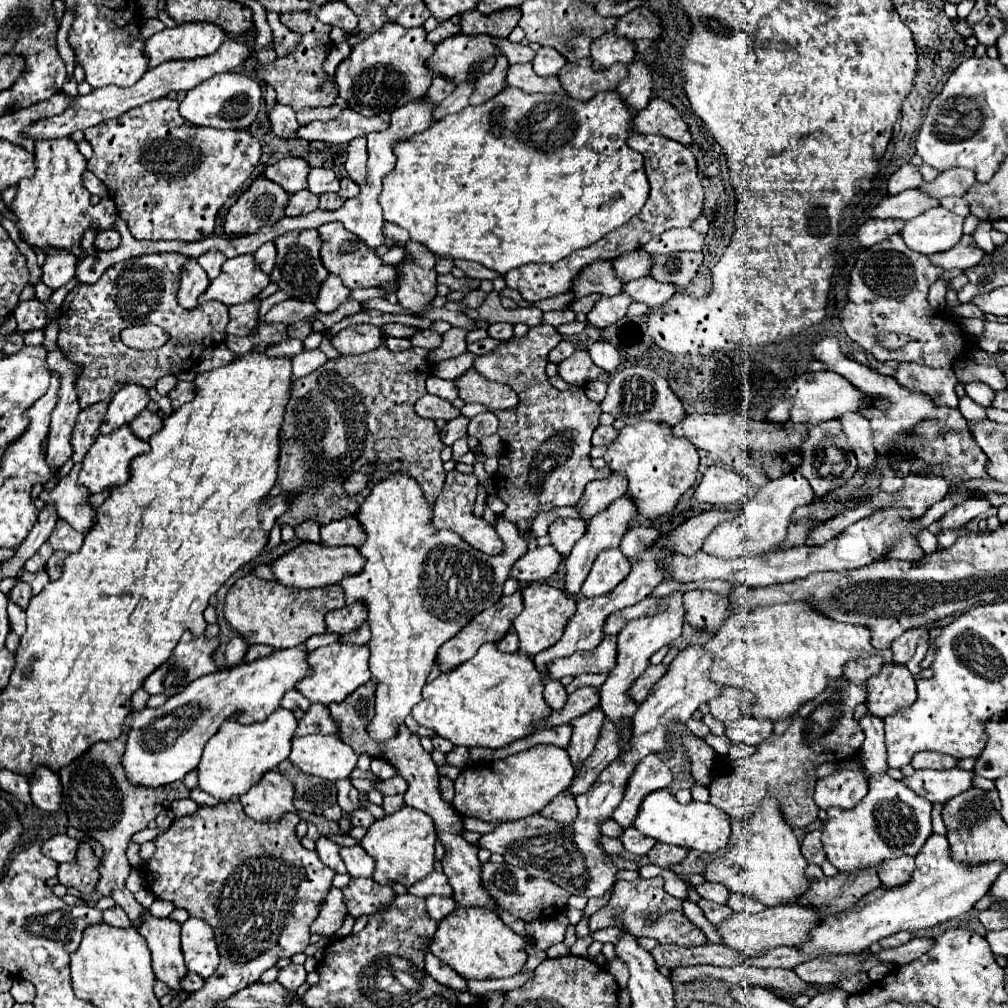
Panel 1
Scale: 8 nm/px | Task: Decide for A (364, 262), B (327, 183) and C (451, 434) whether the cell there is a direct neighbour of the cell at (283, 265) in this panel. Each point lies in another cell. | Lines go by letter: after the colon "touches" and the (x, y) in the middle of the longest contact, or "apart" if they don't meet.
A: touches (319, 253)
B: apart
C: apart

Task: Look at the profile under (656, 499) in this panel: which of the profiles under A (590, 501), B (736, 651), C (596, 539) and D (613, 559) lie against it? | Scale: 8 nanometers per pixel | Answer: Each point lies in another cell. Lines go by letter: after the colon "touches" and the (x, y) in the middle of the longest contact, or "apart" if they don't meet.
A: touches (622, 477)
B: apart
C: touches (633, 503)
D: apart

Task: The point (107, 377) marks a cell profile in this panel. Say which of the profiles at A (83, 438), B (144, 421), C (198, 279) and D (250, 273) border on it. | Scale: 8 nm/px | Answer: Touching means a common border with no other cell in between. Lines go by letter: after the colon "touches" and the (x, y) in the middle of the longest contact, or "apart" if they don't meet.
A: touches (97, 402)
B: apart
C: touches (178, 288)
D: touches (214, 301)

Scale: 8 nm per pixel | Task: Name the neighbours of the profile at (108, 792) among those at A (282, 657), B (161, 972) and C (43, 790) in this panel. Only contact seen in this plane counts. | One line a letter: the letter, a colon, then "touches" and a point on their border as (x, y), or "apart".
A: touches (127, 778)
B: touches (142, 919)
C: touches (62, 790)

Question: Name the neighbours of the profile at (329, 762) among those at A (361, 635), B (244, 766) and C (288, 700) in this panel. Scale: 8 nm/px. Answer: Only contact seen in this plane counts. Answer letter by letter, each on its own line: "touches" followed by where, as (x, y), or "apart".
A: apart
B: touches (290, 748)
C: apart

